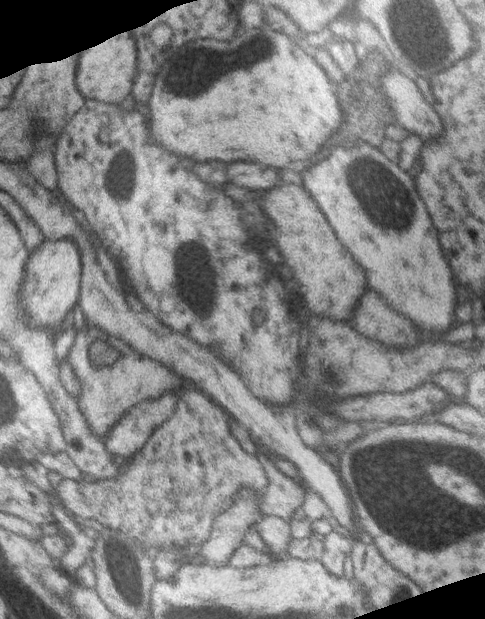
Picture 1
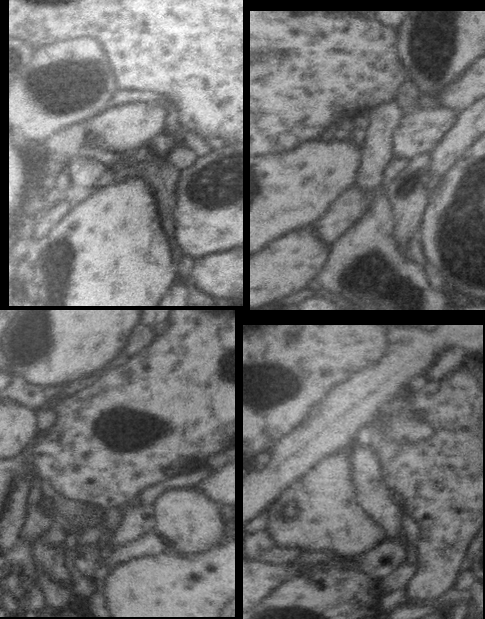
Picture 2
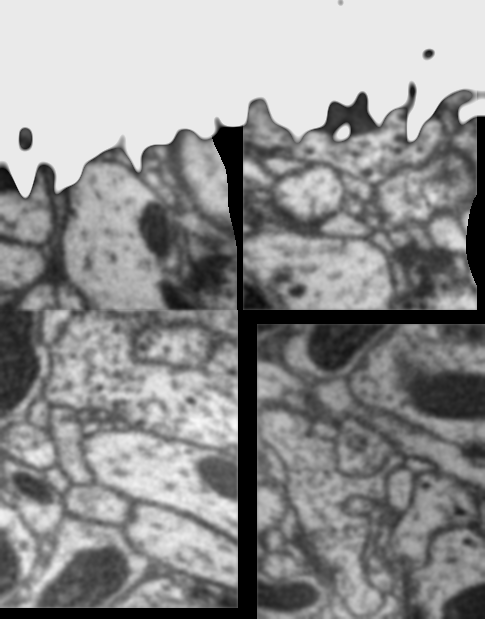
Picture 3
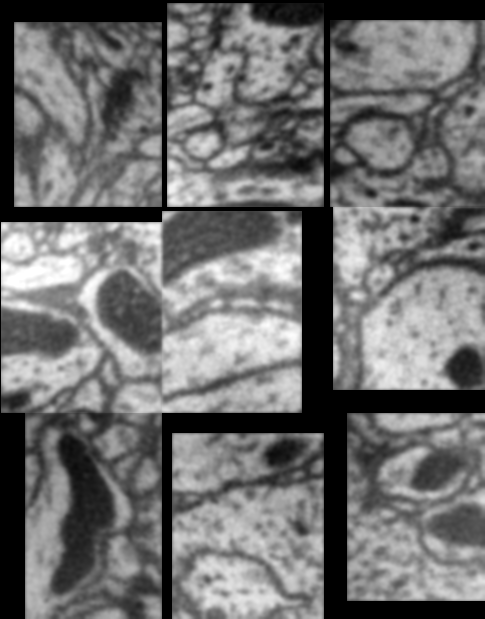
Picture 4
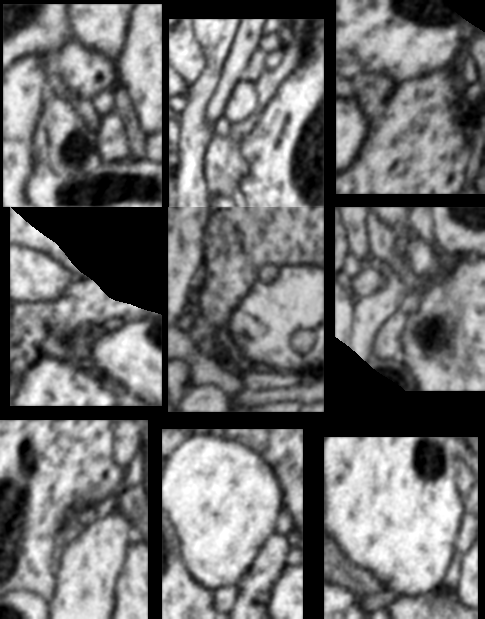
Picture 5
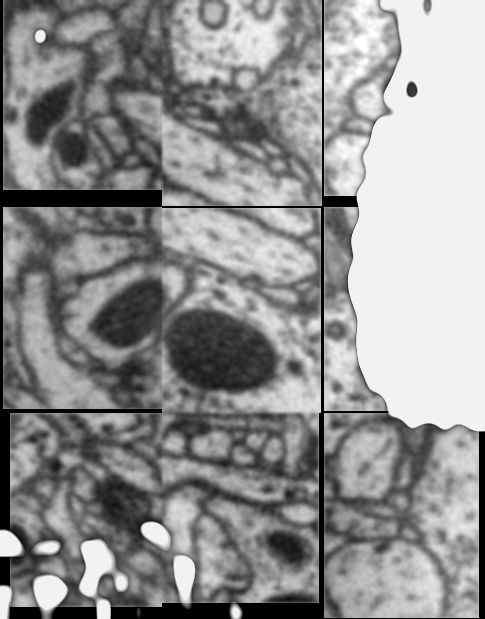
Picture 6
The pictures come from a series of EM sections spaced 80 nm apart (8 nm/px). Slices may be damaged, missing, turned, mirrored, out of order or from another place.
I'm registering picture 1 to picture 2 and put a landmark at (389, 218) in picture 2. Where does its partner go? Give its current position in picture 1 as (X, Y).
(393, 386)

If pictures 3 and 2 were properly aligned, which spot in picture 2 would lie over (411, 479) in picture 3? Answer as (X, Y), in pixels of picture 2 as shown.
(344, 472)

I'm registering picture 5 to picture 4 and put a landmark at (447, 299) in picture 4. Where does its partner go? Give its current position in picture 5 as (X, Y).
(50, 386)

